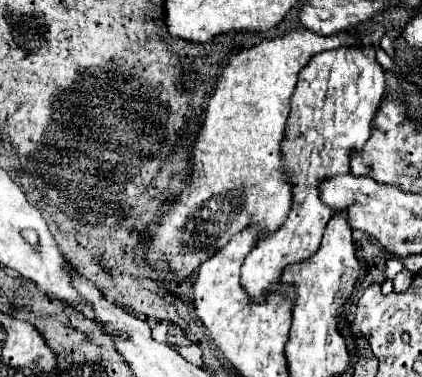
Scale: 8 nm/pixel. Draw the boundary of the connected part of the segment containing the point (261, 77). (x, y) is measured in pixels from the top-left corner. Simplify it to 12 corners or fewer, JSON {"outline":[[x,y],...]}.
{"outline":[[295,29],[231,57],[147,265],[185,281],[275,233],[299,71],[361,45]]}

